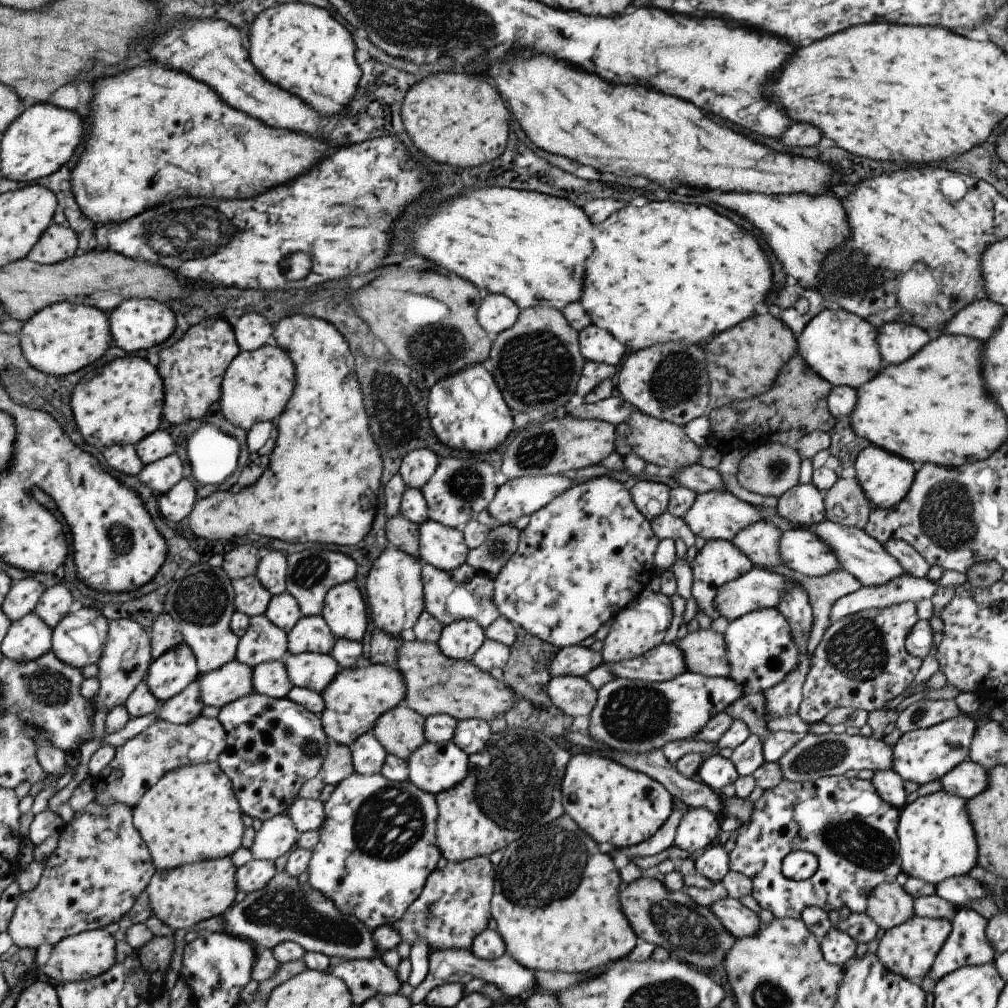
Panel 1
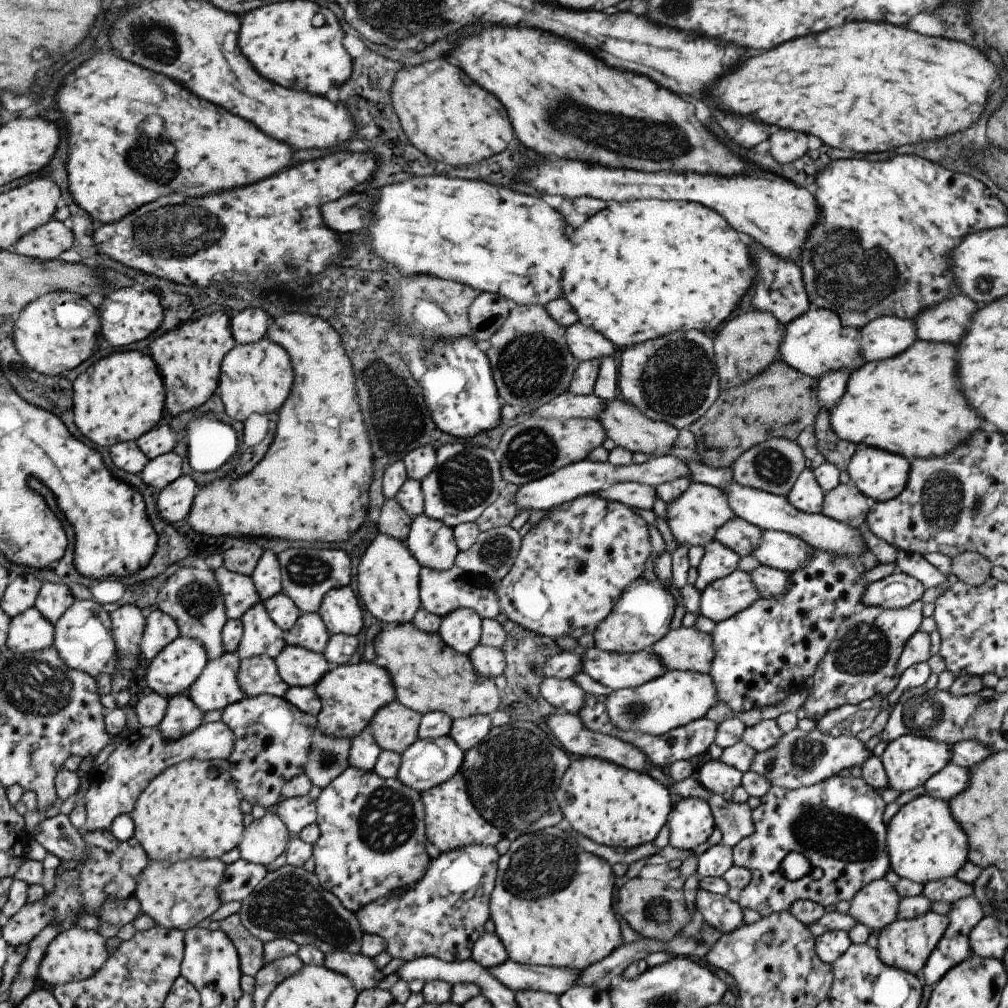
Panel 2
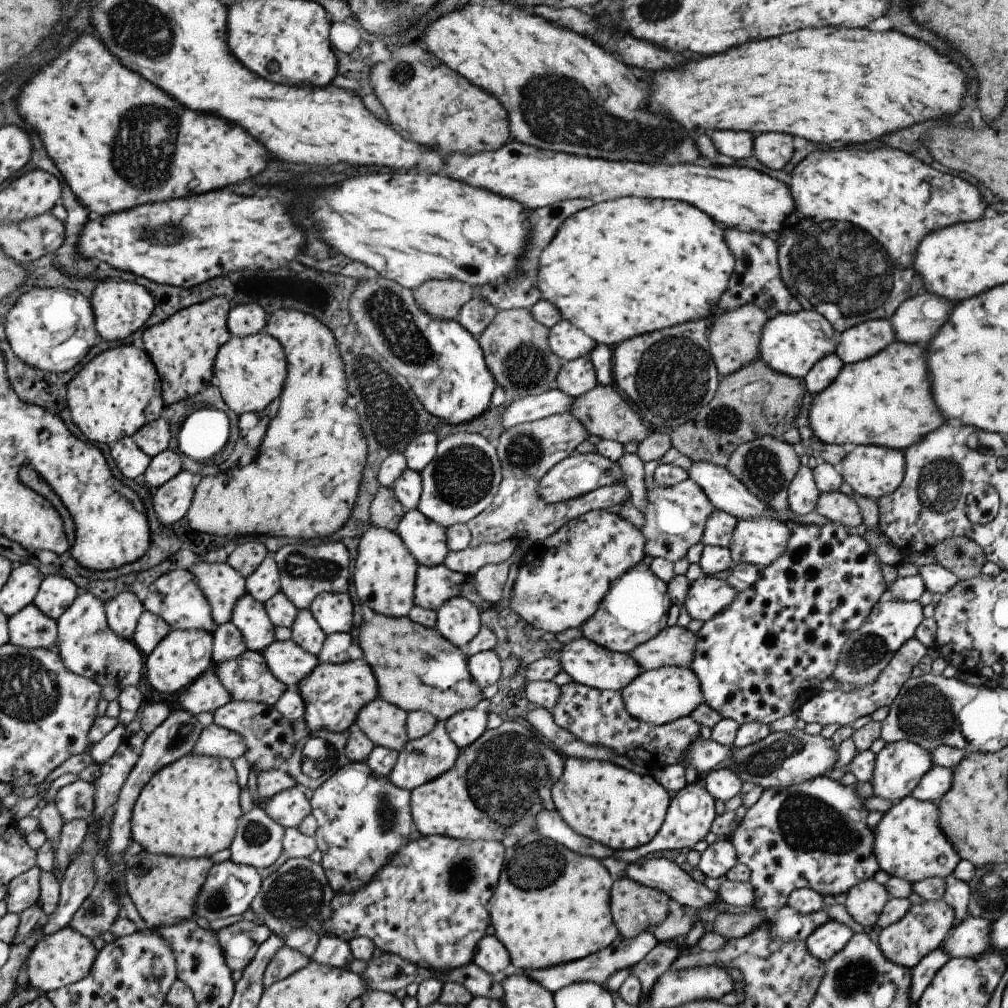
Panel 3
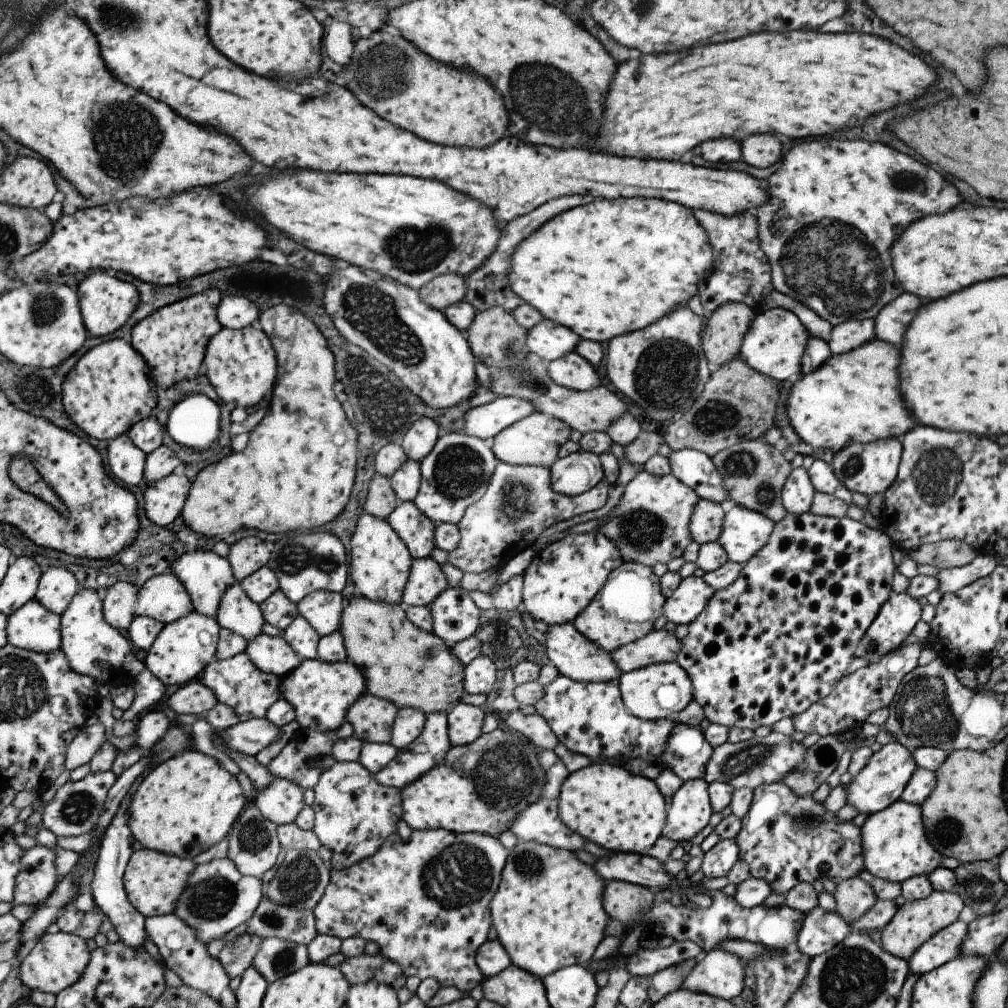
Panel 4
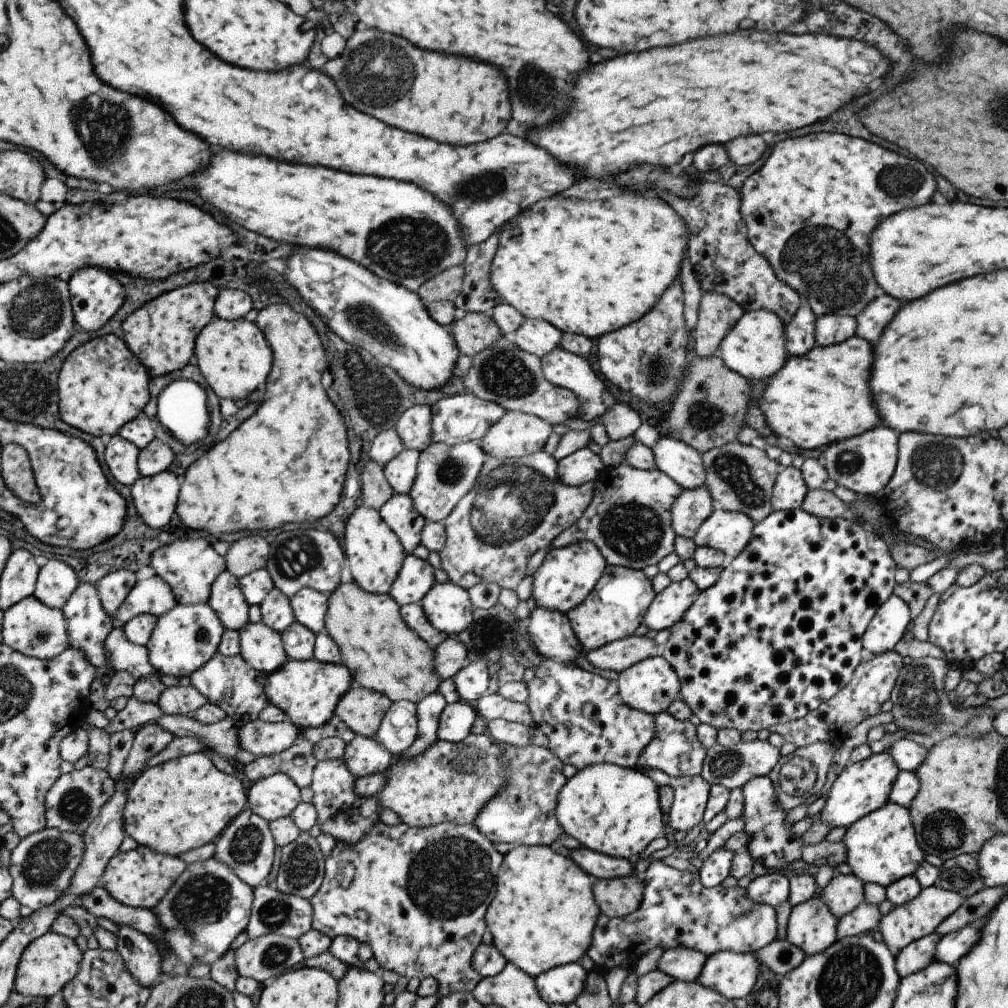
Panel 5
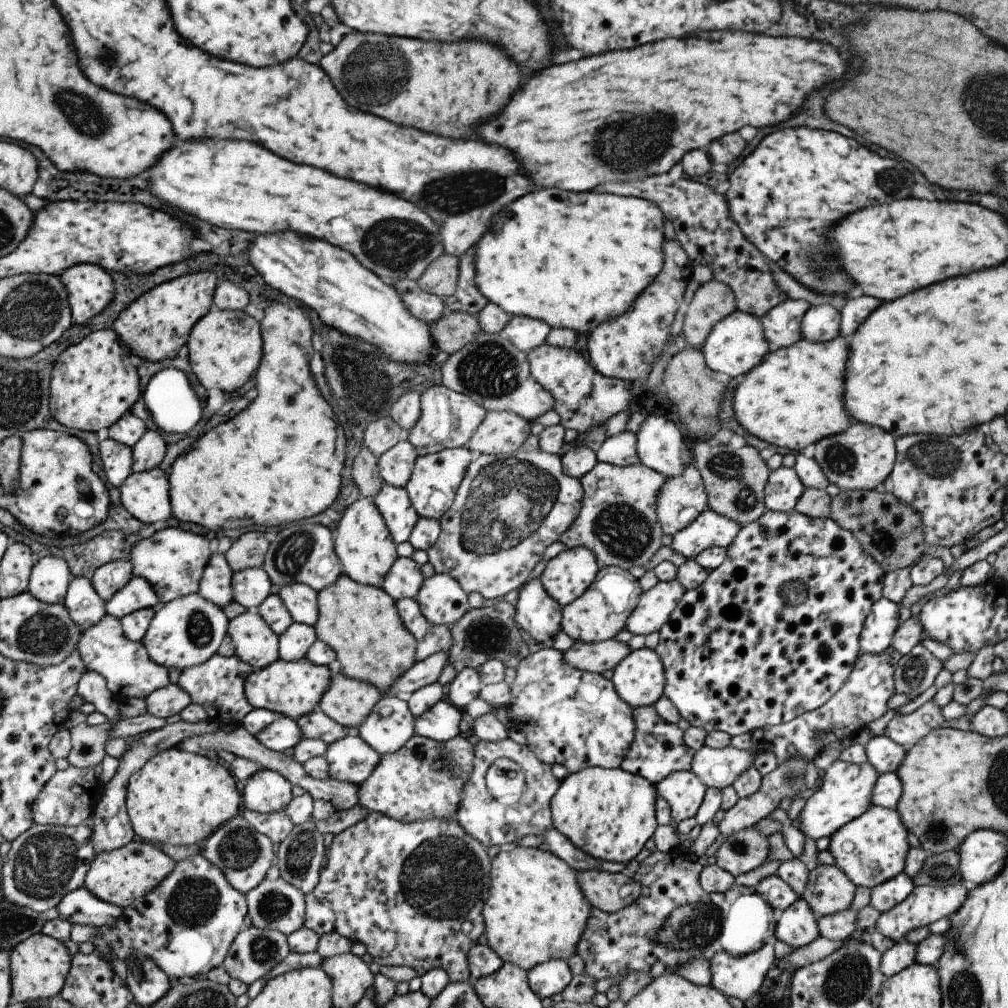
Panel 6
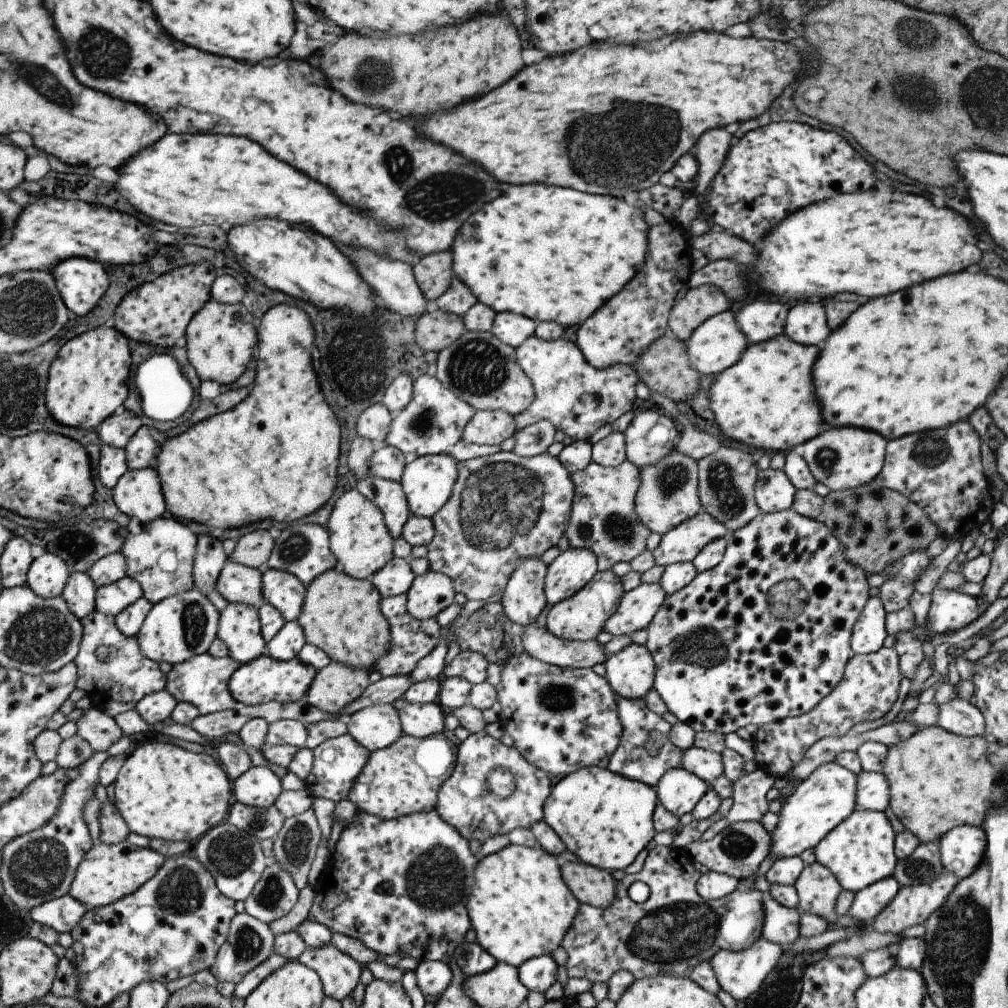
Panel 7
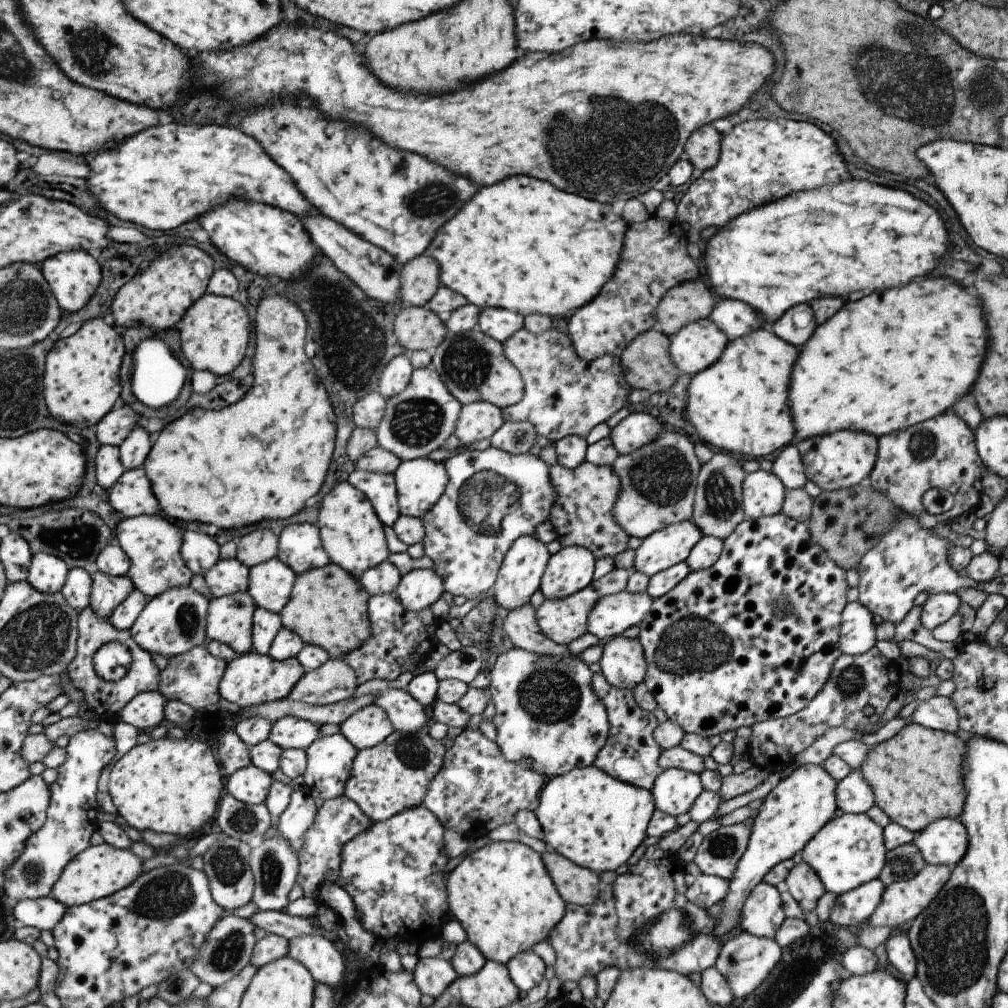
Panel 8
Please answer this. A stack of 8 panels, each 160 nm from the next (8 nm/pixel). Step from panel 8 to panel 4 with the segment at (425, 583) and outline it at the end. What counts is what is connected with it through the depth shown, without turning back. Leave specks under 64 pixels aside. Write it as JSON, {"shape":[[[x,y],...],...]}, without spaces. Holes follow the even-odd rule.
{"shape":[[[449,587],[428,605],[432,616],[432,633],[450,648],[471,636],[479,626],[480,611],[465,589]]]}

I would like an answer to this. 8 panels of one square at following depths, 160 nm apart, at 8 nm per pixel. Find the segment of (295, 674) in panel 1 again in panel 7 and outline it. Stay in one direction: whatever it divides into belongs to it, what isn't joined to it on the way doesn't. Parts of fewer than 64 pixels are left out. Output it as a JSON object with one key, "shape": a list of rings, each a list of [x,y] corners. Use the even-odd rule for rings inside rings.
{"shape":[[[228,603],[223,611],[219,611],[216,638],[222,640],[233,657],[240,665],[261,655],[266,655],[266,640],[260,631],[257,607],[243,603]]]}

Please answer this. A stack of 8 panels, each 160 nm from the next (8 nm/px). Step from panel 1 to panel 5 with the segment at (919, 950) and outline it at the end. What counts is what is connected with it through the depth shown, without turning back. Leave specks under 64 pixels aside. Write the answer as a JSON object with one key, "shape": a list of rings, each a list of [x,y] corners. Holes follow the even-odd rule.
{"shape":[[[936,885],[922,888],[921,892],[910,901],[893,906],[890,912],[881,917],[877,929],[881,933],[883,944],[896,957],[897,953],[901,952],[902,948],[905,948],[905,945],[922,936],[931,934],[938,924],[941,924],[947,916],[953,914],[959,908],[962,902],[963,898],[956,892],[937,887]]]}

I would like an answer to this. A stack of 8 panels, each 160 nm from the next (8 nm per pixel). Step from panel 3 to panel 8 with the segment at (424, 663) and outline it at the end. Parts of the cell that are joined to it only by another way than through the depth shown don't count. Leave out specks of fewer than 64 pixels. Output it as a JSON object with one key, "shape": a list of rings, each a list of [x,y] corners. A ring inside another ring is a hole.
{"shape":[[[334,563],[296,575],[289,600],[281,608],[281,626],[293,632],[303,645],[323,648],[330,659],[342,659],[369,636],[365,602],[369,594],[359,584],[356,574],[348,574]]]}

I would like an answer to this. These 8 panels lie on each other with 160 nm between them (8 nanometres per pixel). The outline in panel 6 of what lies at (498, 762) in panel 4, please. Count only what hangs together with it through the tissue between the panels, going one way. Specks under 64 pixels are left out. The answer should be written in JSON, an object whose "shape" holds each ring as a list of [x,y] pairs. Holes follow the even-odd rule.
{"shape":[[[458,735],[447,741],[411,736],[404,746],[389,755],[379,756],[369,776],[357,785],[357,804],[397,821],[452,819],[461,788],[471,772],[473,739]]]}

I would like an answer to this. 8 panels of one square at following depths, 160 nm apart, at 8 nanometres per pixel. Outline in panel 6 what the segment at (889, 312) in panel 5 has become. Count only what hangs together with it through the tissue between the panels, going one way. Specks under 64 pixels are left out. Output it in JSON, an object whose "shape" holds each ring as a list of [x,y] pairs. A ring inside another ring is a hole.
{"shape":[[[855,294],[853,298],[848,298],[843,304],[845,304],[843,308],[838,307],[839,316],[841,316],[839,334],[853,336],[857,326],[863,324],[865,318],[879,306],[879,300],[863,294],[857,298],[857,294]]]}

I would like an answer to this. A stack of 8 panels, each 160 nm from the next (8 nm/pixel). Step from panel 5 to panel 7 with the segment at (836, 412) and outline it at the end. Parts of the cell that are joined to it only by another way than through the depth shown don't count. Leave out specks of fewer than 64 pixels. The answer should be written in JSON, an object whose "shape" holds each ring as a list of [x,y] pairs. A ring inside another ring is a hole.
{"shape":[[[784,334],[750,344],[733,366],[714,376],[710,385],[708,394],[710,411],[714,414],[714,422],[720,428],[721,435],[743,443],[742,448],[746,450],[763,449],[772,452],[775,450],[776,453],[783,453],[817,436],[823,424],[819,404],[811,396],[813,394],[811,368],[817,360],[817,354],[819,354],[817,346],[803,346]]]}

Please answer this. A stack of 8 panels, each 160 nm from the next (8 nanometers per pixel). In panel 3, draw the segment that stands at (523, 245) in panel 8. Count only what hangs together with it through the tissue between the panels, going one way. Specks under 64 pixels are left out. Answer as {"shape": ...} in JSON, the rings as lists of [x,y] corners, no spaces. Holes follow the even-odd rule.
{"shape":[[[619,198],[619,200],[611,200],[611,202],[601,202],[595,204],[587,210],[577,212],[575,216],[569,216],[569,220],[565,220],[565,224],[561,224],[561,228],[557,230],[555,238],[551,240],[551,244],[541,252],[539,257],[539,272],[537,272],[537,280],[533,282],[533,286],[537,288],[537,292],[541,294],[541,299],[545,300],[557,308],[561,320],[567,320],[569,324],[573,324],[575,328],[581,330],[589,339],[596,344],[603,344],[609,348],[615,347],[617,344],[652,332],[682,324],[689,320],[711,319],[710,310],[721,292],[725,292],[729,281],[729,276],[733,272],[733,254],[729,252],[729,248],[725,246],[723,240],[723,227],[713,221],[709,216],[697,210],[689,204],[677,200],[643,200],[643,198]]]}

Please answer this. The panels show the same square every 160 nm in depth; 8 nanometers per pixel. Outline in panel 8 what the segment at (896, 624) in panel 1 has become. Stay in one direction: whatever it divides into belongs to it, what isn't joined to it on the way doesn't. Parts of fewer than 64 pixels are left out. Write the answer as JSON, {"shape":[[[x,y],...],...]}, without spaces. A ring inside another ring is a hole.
{"shape":[[[849,602],[841,612],[839,624],[839,652],[856,656],[869,651],[875,644],[873,614],[859,602]]]}

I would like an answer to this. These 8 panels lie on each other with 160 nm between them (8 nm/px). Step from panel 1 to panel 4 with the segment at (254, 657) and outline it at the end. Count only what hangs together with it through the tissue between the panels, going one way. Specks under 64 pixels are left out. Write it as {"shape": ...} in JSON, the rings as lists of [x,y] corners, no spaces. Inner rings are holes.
{"shape":[[[237,582],[221,595],[214,619],[220,628],[242,636],[247,643],[261,633],[264,623],[259,605],[249,600]]]}

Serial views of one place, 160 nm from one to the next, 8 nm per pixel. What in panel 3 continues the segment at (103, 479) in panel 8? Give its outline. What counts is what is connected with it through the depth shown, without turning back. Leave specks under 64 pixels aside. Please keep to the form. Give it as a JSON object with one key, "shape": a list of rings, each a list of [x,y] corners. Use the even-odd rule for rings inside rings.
{"shape":[[[125,436],[110,445],[110,454],[123,477],[135,480],[142,476],[150,459],[135,445],[132,438]]]}

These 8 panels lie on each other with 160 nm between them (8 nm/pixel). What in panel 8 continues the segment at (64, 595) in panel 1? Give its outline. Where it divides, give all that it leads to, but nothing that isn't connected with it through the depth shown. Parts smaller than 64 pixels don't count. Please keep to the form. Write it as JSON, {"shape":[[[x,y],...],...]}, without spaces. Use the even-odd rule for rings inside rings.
{"shape":[[[39,552],[34,554],[31,571],[27,581],[43,593],[60,593],[67,566],[59,557]]]}

